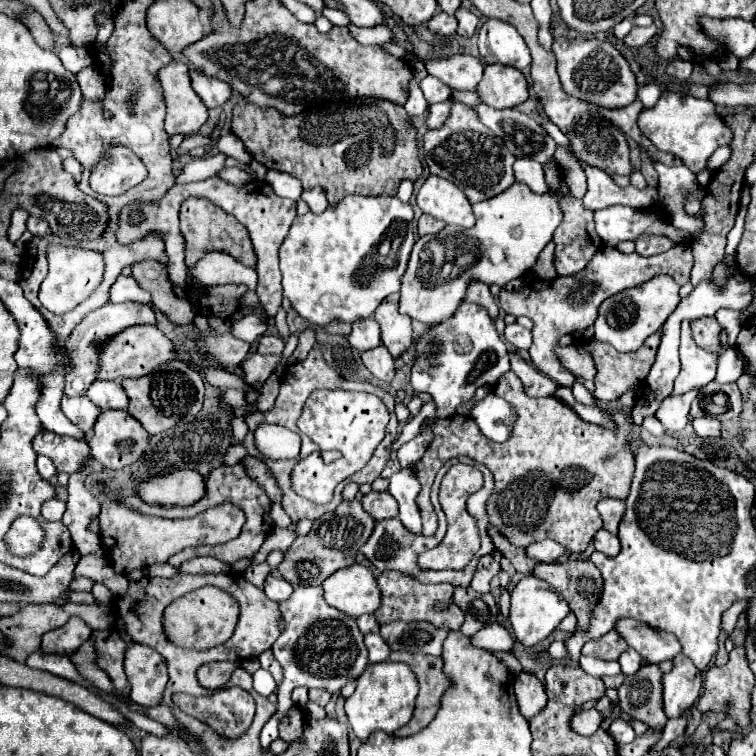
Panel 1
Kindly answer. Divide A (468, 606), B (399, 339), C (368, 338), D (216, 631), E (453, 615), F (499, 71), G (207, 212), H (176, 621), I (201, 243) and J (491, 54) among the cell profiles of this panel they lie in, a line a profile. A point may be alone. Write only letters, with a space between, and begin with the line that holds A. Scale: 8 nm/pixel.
A
B
C
D H
E
F
G I
J

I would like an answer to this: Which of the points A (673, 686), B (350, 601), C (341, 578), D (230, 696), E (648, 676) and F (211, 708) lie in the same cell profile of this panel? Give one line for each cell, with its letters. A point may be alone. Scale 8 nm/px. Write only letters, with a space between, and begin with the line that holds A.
A
B C
D F
E

